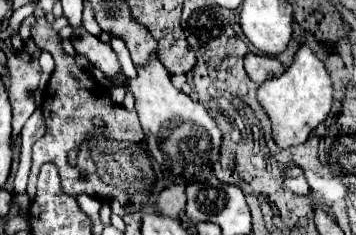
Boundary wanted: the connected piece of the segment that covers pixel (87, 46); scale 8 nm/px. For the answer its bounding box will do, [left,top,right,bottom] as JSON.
[72,27,120,77]

